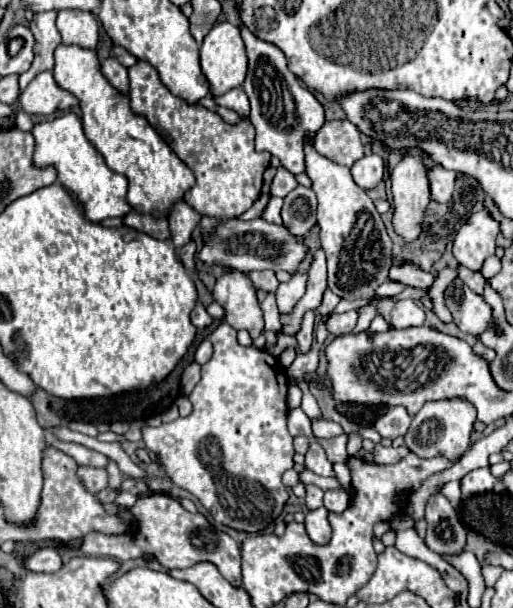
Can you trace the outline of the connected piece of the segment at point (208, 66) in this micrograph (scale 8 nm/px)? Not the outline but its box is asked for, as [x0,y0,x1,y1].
[200,21,248,95]

